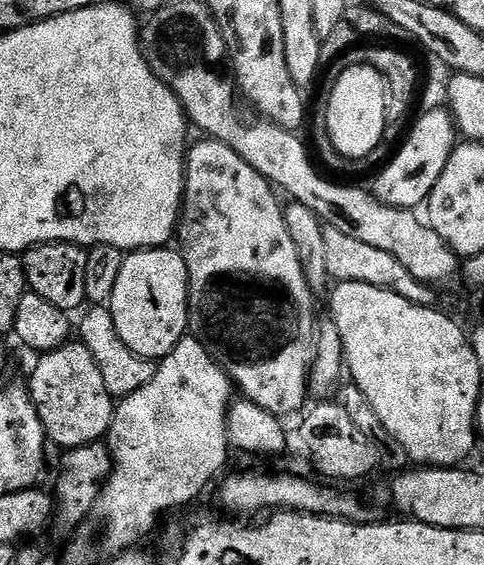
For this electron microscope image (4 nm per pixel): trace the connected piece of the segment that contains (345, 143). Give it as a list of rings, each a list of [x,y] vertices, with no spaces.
[[[353,66],[329,87],[330,99],[326,102],[326,130],[330,133],[330,142],[342,158],[366,158],[386,137],[386,81],[371,66]]]

